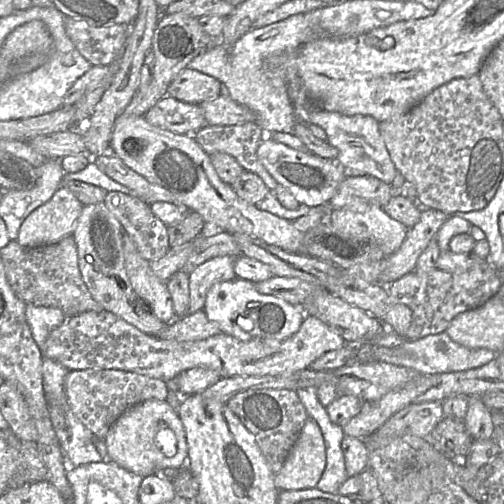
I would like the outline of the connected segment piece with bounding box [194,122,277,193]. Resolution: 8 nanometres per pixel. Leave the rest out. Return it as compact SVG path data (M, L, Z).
M255 122L204 126L194 133L205 152L209 155L220 152L234 157L245 171L258 175L274 193L277 183L257 157L258 146L266 136Z

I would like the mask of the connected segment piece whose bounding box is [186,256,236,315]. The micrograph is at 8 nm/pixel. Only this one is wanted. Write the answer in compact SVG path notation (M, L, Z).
M232 256L214 257L192 270L189 274L189 305L186 315L203 310L207 292L213 285L236 278L235 259Z

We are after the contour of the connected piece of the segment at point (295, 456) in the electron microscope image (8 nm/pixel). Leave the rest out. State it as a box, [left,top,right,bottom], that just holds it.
[274,417,326,491]

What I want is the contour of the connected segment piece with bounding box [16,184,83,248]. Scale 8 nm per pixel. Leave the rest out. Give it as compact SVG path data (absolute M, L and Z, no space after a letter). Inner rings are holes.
M61 184L46 203L24 220L17 242L21 246L34 248L71 236L82 208L83 204Z

